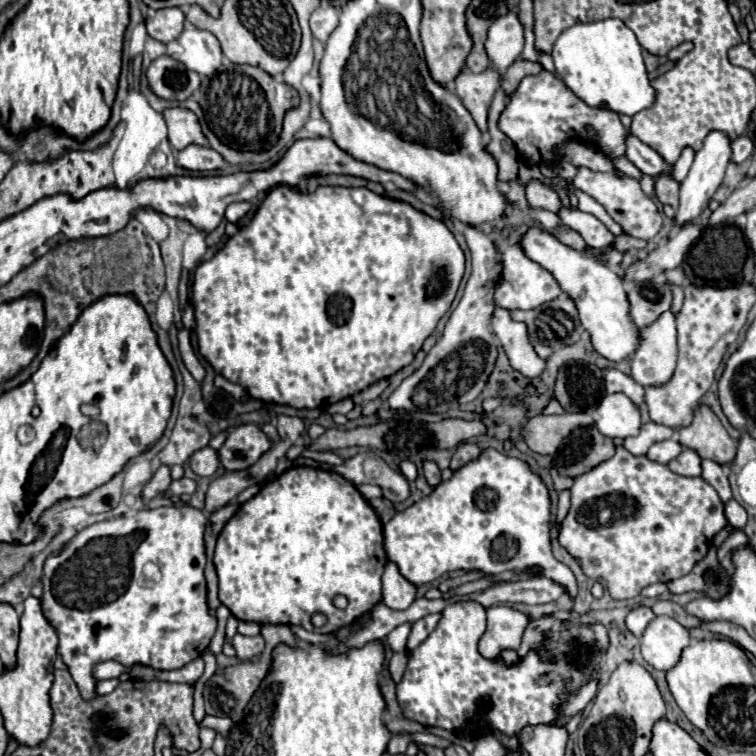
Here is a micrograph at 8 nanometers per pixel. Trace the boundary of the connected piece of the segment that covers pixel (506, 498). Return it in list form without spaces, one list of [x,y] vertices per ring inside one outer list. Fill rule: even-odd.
[[[492,448],[484,450],[478,460],[468,462],[456,470],[454,476],[448,482],[442,482],[430,496],[412,504],[408,510],[396,514],[388,524],[384,524],[384,548],[388,558],[398,564],[404,578],[416,586],[462,569],[484,574],[502,574],[512,570],[520,574],[532,568],[540,568],[540,576],[552,578],[556,582],[572,580],[572,572],[568,572],[566,564],[552,556],[550,498],[542,478],[532,474],[522,460],[504,456]]]

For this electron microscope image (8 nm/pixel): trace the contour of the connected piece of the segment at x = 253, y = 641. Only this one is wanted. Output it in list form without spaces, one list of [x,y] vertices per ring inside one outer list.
[[[236,634],[232,638],[232,644],[236,648],[238,660],[258,660],[260,652],[264,650],[264,638],[262,636],[242,636],[242,634]]]

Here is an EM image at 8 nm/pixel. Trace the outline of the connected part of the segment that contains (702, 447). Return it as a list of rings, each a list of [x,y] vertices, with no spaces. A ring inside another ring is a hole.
[[[708,406],[696,408],[692,424],[678,430],[678,442],[696,450],[702,458],[716,460],[718,464],[732,464],[736,456],[734,440]]]

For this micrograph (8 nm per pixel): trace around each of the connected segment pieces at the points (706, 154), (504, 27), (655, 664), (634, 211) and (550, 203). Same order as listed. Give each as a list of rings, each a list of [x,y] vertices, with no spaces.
[[[710,132],[706,136],[706,142],[704,142],[702,150],[696,152],[694,164],[692,164],[686,180],[680,184],[680,204],[676,208],[674,226],[680,228],[680,226],[690,224],[690,222],[694,222],[694,220],[698,220],[702,216],[702,212],[708,208],[708,204],[712,200],[712,194],[722,184],[728,160],[730,160],[730,140],[728,140],[728,136],[722,134],[722,132]]]
[[[508,12],[506,16],[494,20],[486,40],[486,52],[492,68],[504,74],[506,68],[514,60],[518,60],[522,48],[524,48],[524,26],[518,18],[518,12]]]
[[[656,616],[640,640],[642,658],[656,670],[668,672],[680,660],[682,650],[690,644],[688,630],[674,618]]]
[[[578,168],[578,174],[574,178],[576,188],[584,190],[586,194],[590,194],[594,200],[598,200],[606,212],[614,218],[614,222],[618,222],[622,226],[622,230],[630,236],[642,238],[642,240],[650,240],[658,234],[660,226],[662,226],[662,214],[658,212],[656,204],[652,198],[648,198],[642,188],[640,182],[626,176],[626,174],[614,174],[614,172],[594,172],[590,168]]]
[[[530,180],[526,184],[526,198],[528,198],[530,206],[534,206],[534,208],[544,208],[544,210],[558,212],[560,206],[562,206],[558,194],[550,186],[542,184],[540,180]]]

